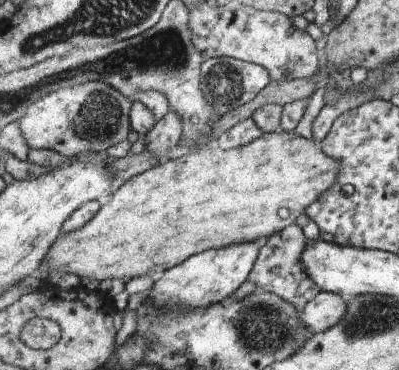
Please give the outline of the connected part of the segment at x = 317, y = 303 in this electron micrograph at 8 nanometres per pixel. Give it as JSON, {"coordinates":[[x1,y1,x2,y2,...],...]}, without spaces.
{"coordinates":[[320,292,302,312,302,321,310,329,310,333,324,333,338,325,346,317,349,299,341,295]]}

